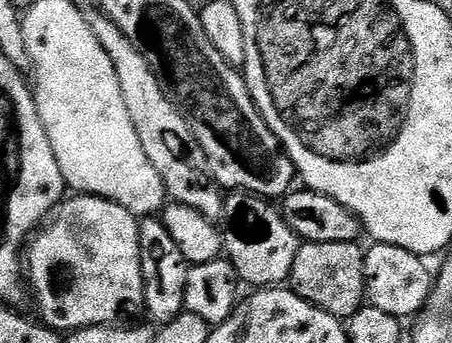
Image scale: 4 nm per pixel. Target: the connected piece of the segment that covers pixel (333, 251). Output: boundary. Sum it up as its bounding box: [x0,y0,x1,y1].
[288,242,366,320]

